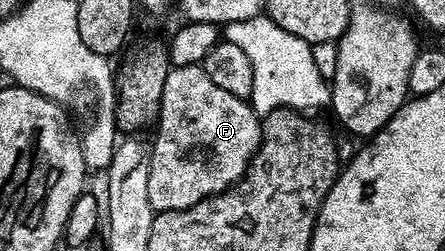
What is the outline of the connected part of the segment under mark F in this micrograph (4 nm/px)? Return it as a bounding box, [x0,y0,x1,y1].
[150,64,261,213]

